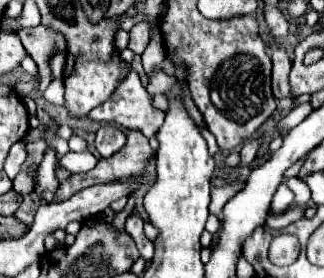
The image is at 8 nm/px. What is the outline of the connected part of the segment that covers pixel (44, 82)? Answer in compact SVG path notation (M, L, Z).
M43 25L33 27L33 29L21 29L21 31L17 31L17 37L21 39L27 53L39 65L41 85L39 85L38 89L43 93L51 83L51 71L47 67L47 57L53 55L55 51L65 51L65 47L67 47L65 39L57 31L51 31L51 29L43 27Z

